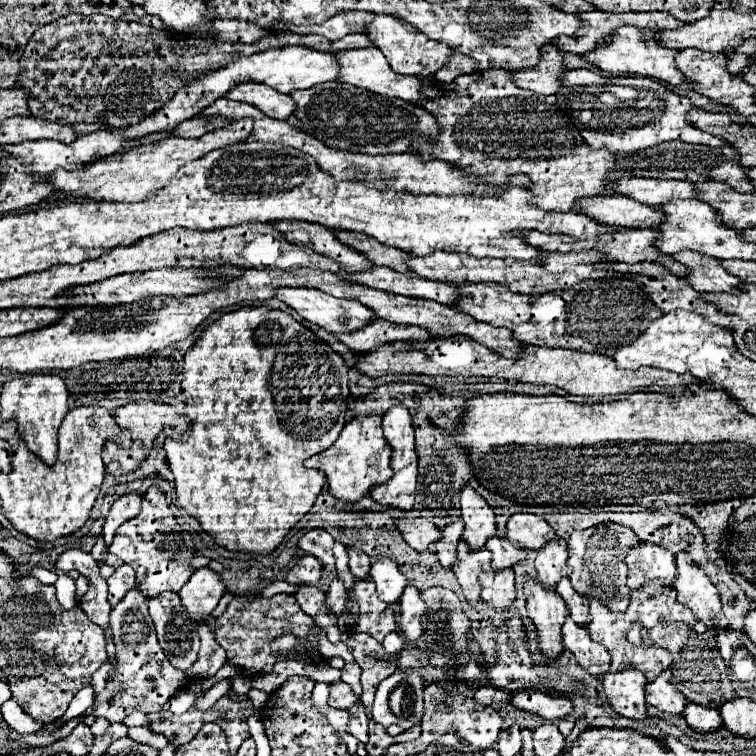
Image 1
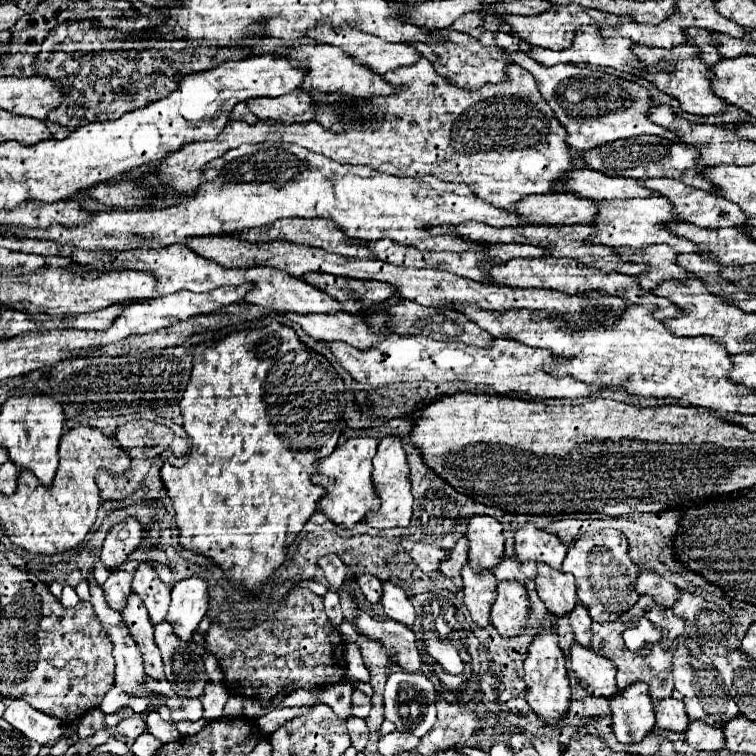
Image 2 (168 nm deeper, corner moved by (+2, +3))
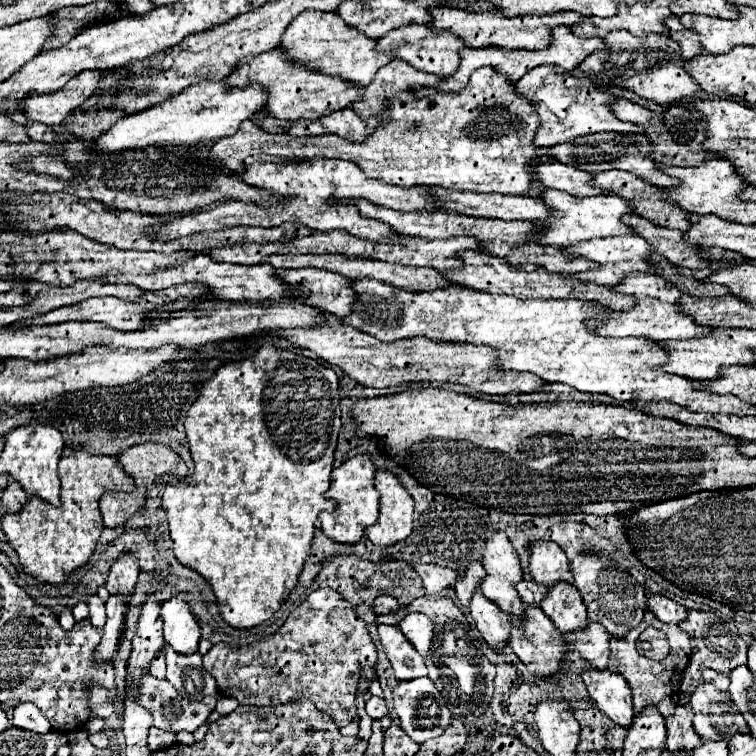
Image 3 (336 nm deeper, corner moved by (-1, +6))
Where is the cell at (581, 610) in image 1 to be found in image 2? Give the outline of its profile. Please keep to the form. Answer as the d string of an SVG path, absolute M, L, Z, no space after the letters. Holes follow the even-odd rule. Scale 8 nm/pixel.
M575 603L575 607L567 613L569 617L569 623L573 627L573 633L575 633L575 641L579 641L581 645L587 645L591 643L591 615L587 615L587 611L583 609L581 603Z

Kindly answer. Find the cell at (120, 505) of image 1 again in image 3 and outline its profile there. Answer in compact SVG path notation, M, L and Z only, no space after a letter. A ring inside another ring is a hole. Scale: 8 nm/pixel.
M122 556L110 568L106 590L110 594L120 594L126 604L130 604L130 596L134 594L134 586L138 580L138 564L134 564L134 556Z

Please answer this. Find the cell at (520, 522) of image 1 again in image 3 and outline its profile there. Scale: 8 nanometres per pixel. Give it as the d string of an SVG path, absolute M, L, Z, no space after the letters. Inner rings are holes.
M536 542L530 546L532 558L530 558L530 570L532 578L538 584L546 584L552 588L558 582L574 584L574 576L568 566L568 558L564 550L556 542Z

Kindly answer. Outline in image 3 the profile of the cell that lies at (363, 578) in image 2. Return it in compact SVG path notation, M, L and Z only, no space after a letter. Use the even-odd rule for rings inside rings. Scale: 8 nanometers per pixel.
M378 596L374 602L374 612L376 614L394 614L400 610L400 604L392 596Z

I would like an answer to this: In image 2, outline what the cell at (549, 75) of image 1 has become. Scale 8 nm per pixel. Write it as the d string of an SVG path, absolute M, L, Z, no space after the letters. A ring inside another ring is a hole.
M443 29L443 35L447 35L447 43L411 43L413 47L419 47L421 55L431 61L435 71L447 79L453 79L453 83L459 83L459 87L477 87L483 83L503 83L507 79L507 65L513 63L511 53L503 47L485 47L469 33L459 33L453 29Z

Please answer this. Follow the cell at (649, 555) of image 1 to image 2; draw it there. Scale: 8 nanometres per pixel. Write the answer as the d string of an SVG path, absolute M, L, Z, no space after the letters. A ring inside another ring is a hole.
M641 569L637 573L635 587L637 587L637 593L651 595L661 607L673 607L673 603L677 601L677 593L679 593L673 583L663 579L653 569Z

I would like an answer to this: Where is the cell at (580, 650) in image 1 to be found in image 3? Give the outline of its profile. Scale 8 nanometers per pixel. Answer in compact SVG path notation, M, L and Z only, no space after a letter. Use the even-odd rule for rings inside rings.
M588 668L584 670L582 678L588 686L590 700L598 710L602 710L614 724L622 728L630 728L634 724L632 690L622 676L608 670Z

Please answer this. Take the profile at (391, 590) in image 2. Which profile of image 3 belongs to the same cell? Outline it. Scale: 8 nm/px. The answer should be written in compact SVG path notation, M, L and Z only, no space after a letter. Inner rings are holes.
M408 614L398 624L400 632L410 640L410 644L418 650L420 656L428 656L432 638L434 638L434 624L424 614Z

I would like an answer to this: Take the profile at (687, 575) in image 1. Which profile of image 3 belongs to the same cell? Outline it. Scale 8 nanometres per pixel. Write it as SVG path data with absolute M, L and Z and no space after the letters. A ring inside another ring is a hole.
M690 610L686 622L678 624L692 640L692 656L690 656L690 664L687 669L690 672L698 672L700 668L712 668L716 672L722 672L729 675L730 670L734 670L736 666L746 664L746 642L740 638L738 630L736 630L736 622L734 620L722 620L720 616L716 616L714 612L698 612L698 610Z

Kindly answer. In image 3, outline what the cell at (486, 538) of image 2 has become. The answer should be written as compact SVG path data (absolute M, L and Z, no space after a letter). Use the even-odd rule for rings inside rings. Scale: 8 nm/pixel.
M494 532L484 548L486 578L482 582L482 594L498 604L498 608L508 616L522 616L524 604L518 596L516 584L522 580L522 566L516 550L504 532Z

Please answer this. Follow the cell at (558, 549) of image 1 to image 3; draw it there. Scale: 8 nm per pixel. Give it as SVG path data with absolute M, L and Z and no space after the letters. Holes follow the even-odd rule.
M556 584L550 588L540 608L562 634L582 630L588 624L586 606L582 604L580 592L570 584Z

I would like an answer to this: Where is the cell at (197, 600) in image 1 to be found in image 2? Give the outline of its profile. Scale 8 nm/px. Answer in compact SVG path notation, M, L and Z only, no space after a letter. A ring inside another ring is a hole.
M189 577L173 585L167 621L173 623L175 635L191 643L195 651L199 651L199 647L193 643L193 633L197 631L197 625L207 613L207 609L209 609L209 585L205 579Z

